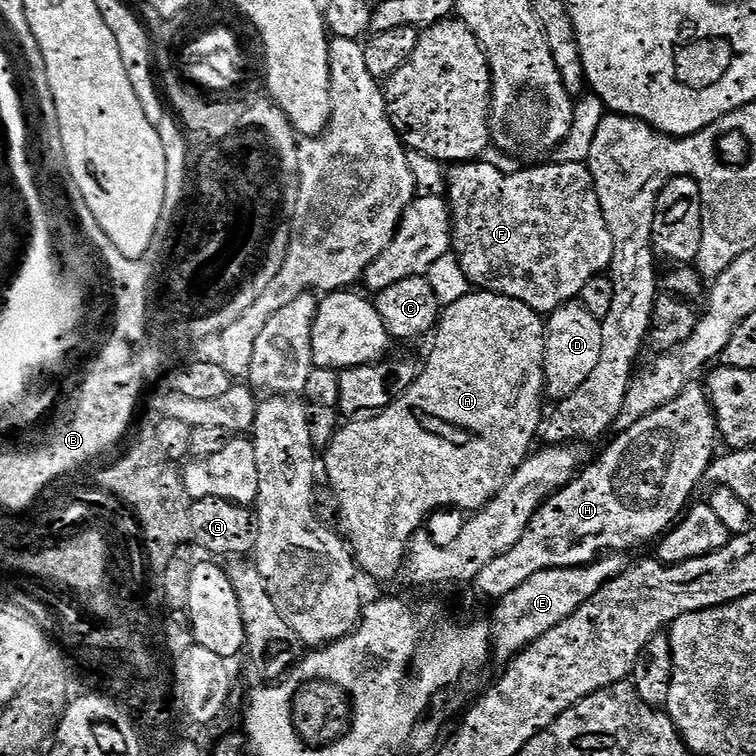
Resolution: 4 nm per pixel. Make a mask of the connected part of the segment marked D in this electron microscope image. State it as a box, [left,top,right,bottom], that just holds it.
[544,300,602,402]

